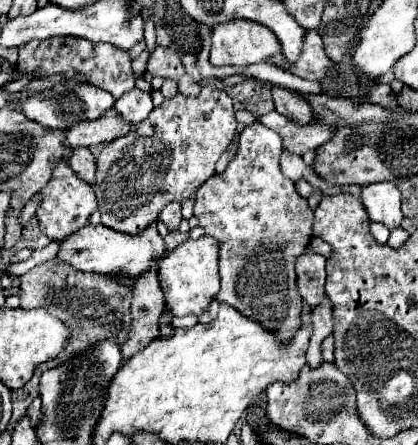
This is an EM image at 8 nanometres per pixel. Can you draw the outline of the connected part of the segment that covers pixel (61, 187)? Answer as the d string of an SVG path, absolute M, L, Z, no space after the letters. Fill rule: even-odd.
M60 161L60 165L54 169L46 189L42 189L42 193L38 193L40 197L40 205L36 209L36 217L40 221L40 229L44 235L48 235L50 239L62 241L64 237L68 237L70 233L78 231L82 225L88 223L88 217L96 211L96 197L94 197L94 187L86 185L86 181L82 181L66 161Z

